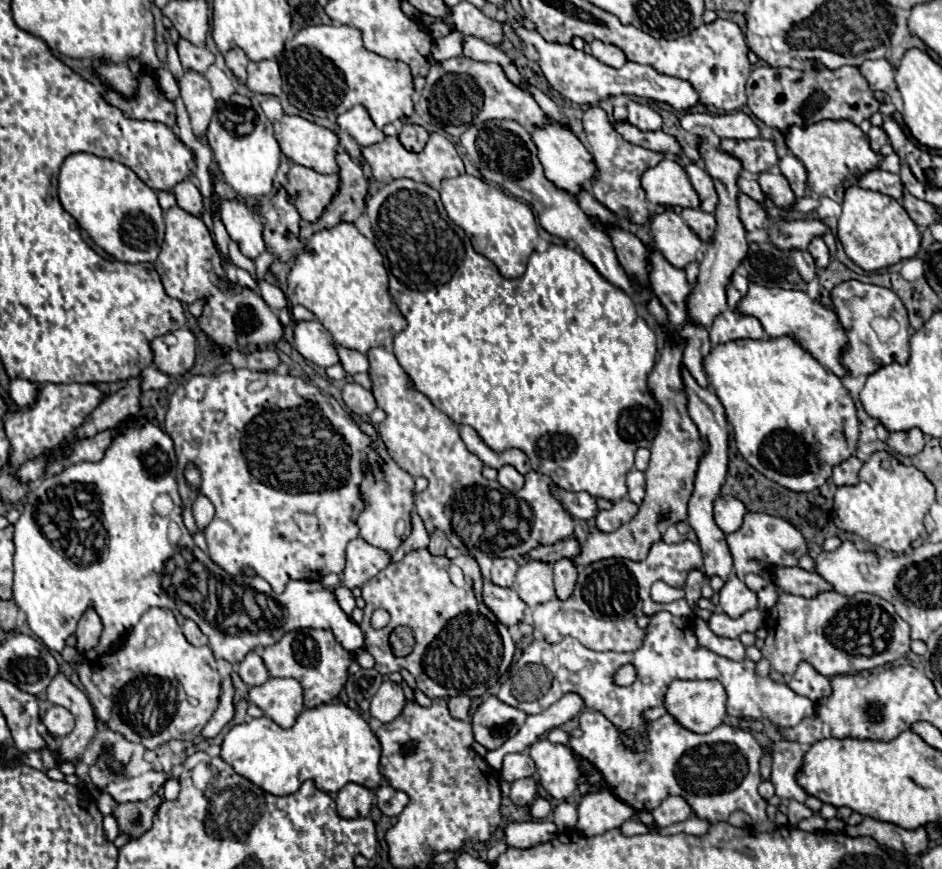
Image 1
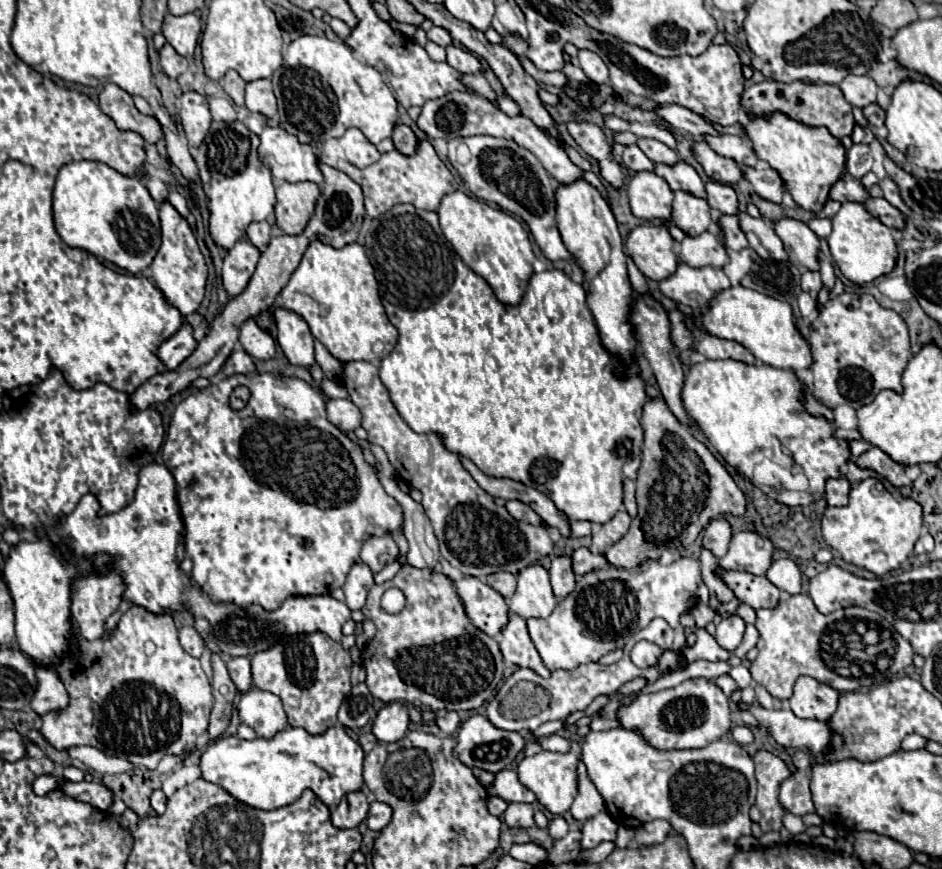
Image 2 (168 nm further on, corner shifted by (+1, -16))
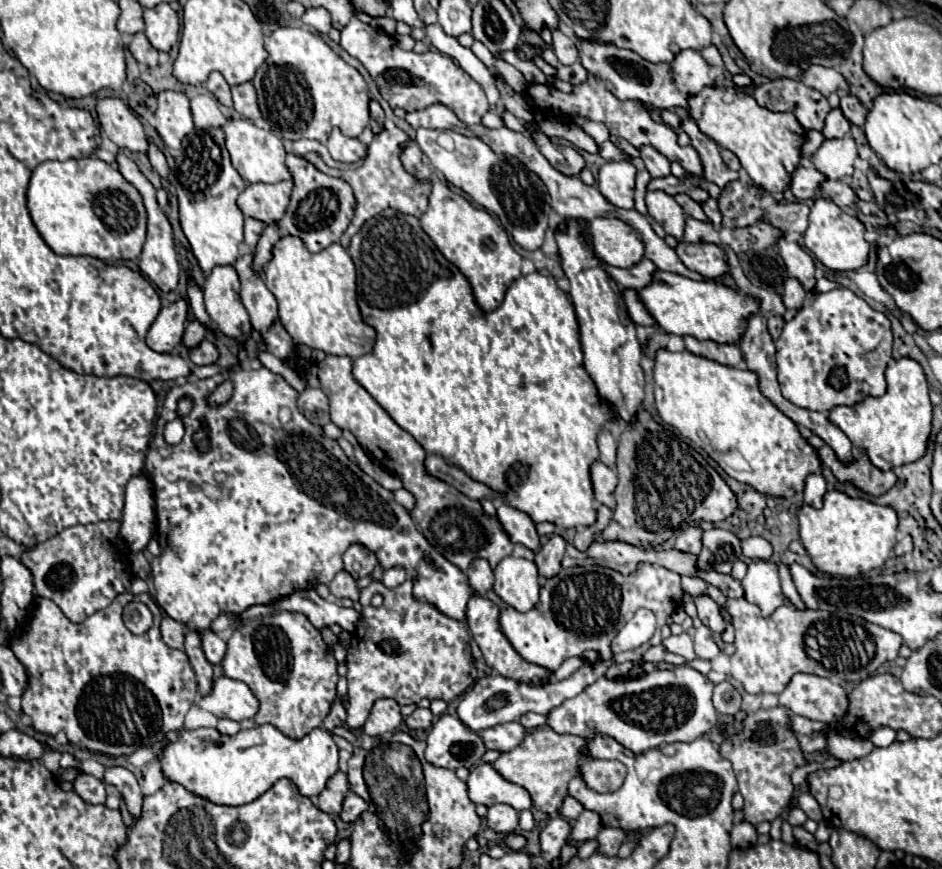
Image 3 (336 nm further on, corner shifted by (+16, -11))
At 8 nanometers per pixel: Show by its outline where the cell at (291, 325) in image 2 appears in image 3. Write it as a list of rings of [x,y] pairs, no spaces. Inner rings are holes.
[[[246,255],[238,259],[234,267],[242,281],[240,297],[250,315],[250,323],[256,331],[264,333],[276,323],[280,323],[278,307],[276,307],[276,297],[268,291],[268,287],[264,285],[264,279],[250,269],[250,261],[252,261],[252,255]]]

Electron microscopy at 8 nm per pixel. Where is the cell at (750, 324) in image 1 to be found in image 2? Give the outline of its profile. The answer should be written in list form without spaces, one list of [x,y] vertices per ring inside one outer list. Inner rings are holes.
[[[703,336],[699,338],[695,350],[699,354],[703,354],[705,358],[731,358],[737,362],[745,362],[745,364],[755,364],[755,356],[751,356],[751,352],[747,352],[747,348],[743,348],[741,344],[735,344],[733,340],[719,340],[715,336]]]

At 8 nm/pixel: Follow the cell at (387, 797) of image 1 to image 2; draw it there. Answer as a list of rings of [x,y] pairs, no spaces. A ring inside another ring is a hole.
[[[373,802],[371,808],[369,808],[369,814],[365,818],[367,826],[371,830],[379,832],[389,824],[389,820],[391,820],[391,808],[387,804],[383,804],[383,802]]]

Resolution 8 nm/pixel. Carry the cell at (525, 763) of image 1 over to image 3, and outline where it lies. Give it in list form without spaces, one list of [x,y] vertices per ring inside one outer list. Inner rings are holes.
[[[490,763],[476,765],[470,771],[466,783],[468,783],[468,795],[474,803],[482,803],[486,807],[506,803],[512,805],[516,811],[532,807],[530,793],[524,787],[506,781]]]

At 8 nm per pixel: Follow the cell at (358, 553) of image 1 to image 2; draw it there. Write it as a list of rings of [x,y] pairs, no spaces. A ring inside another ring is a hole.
[[[355,564],[347,576],[347,582],[343,586],[343,592],[347,596],[347,606],[351,610],[361,610],[365,606],[367,594],[373,588],[373,572],[367,568],[367,564]]]

